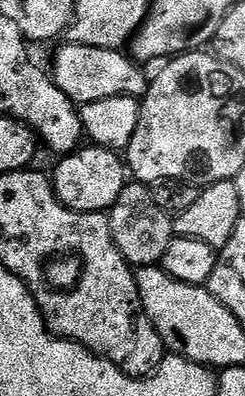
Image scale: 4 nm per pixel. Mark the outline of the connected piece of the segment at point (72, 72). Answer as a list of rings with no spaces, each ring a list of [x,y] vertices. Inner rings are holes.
[[[65,44],[65,47],[53,58],[51,77],[57,87],[75,104],[111,100],[111,96],[127,96],[138,100],[144,98],[149,90],[150,79],[140,65],[134,62],[128,53],[114,48],[108,50],[102,46],[79,46]]]

